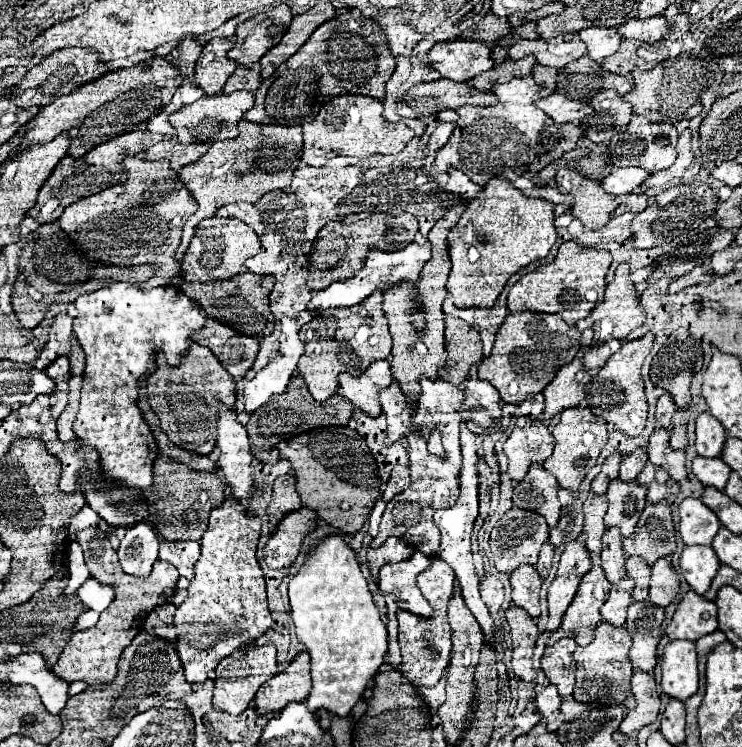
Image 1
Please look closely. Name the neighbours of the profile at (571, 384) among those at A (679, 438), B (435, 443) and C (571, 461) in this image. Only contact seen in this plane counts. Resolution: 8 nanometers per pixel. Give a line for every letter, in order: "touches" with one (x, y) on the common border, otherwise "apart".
A: apart
B: apart
C: touches (567, 409)

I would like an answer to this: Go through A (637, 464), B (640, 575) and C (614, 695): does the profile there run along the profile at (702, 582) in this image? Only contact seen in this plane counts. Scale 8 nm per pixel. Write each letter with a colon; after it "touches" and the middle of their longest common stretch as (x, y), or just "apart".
A: apart
B: apart
C: apart

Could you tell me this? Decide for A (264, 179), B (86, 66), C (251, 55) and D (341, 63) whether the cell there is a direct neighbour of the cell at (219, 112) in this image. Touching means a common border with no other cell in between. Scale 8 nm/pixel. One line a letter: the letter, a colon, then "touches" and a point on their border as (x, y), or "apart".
A: touches (232, 137)
B: apart
C: apart
D: touches (251, 108)

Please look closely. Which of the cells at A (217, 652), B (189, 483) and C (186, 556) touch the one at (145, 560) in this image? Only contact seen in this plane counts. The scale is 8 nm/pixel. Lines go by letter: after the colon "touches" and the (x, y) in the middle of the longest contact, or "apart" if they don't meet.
A: apart
B: touches (154, 527)
C: touches (158, 546)

